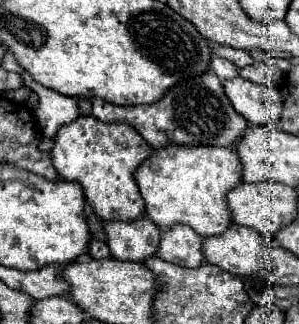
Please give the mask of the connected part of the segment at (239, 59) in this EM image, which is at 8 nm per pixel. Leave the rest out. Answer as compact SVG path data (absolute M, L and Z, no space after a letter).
M218 45L214 49L214 54L218 57L223 57L223 59L229 59L237 69L243 69L243 67L247 67L247 65L253 63L249 52L230 46Z

